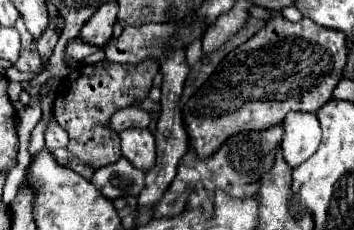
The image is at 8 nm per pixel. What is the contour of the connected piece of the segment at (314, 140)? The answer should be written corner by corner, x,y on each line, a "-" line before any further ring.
288,114
282,122
286,134
282,140
282,154
290,168
308,160
320,144
322,130
316,114

